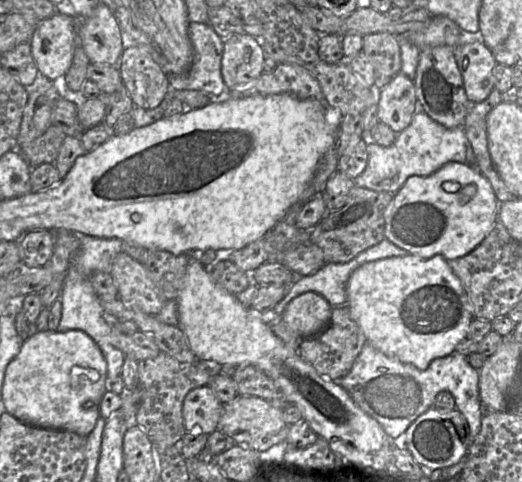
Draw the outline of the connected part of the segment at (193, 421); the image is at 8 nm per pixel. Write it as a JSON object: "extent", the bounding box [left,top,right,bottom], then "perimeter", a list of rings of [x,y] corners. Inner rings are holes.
{"extent":[182,386,223,435],"perimeter":[[[208,386],[192,389],[184,398],[182,416],[186,432],[209,435],[218,428],[223,404]]]}

